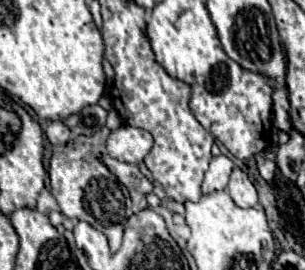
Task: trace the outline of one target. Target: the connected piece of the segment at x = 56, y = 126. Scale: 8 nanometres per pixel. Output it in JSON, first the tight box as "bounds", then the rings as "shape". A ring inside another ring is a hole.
{"bounds":[46,121,70,145],"shape":[[[52,121],[46,127],[46,137],[54,145],[64,145],[66,141],[70,141],[70,129],[62,121]]]}

